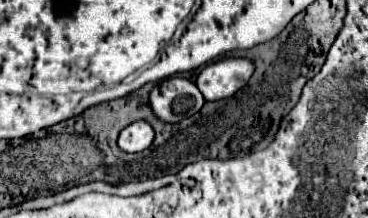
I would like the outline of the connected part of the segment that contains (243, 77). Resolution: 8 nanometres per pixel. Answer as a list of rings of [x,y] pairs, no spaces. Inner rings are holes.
[[[229,56],[205,66],[195,84],[205,100],[221,100],[241,90],[249,82],[253,70],[255,64],[251,60]]]

